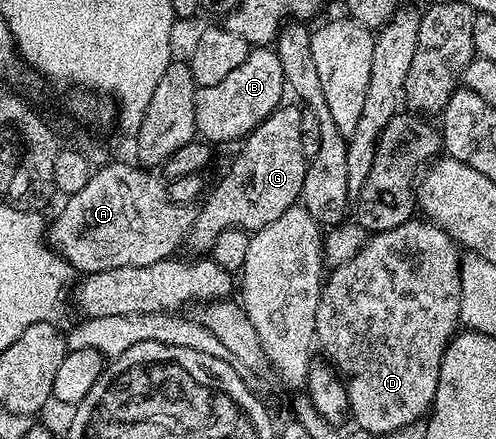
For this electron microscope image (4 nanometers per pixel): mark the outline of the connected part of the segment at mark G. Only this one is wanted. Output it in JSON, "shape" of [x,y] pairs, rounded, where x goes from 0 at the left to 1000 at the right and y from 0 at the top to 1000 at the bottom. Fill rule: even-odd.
{"shape":[[[567,237],[514,298],[490,314],[460,390],[433,421],[427,442],[423,435],[409,451],[395,506],[375,542],[377,565],[395,574],[389,579],[425,579],[431,544],[440,544],[448,526],[496,522],[510,531],[524,524],[607,451],[621,369],[607,321],[607,271],[613,262],[599,237],[581,237]]]}

